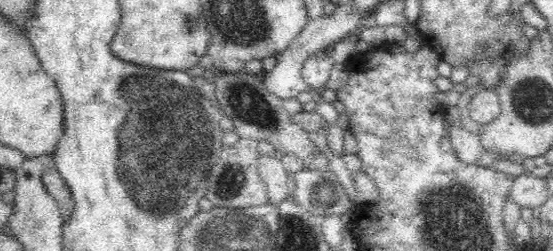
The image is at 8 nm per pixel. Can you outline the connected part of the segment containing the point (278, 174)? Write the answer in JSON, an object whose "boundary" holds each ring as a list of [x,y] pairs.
{"boundary":[[[260,154],[257,160],[258,173],[267,185],[271,204],[279,204],[288,197],[288,185],[291,176],[284,169],[284,164],[274,154]]]}

